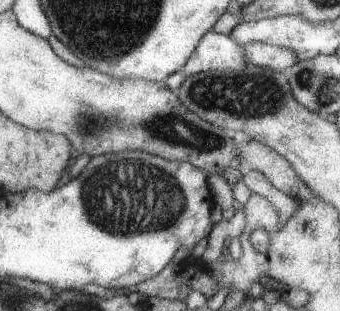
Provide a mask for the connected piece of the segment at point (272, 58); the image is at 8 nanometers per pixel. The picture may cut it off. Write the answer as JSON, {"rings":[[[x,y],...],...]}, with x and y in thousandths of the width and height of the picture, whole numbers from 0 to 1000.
{"rings":[[[729,138],[715,145],[712,154],[718,154],[729,209],[829,232],[838,219],[853,219],[853,212],[876,199],[859,161],[782,138]]]}

